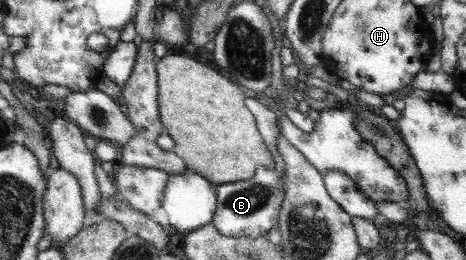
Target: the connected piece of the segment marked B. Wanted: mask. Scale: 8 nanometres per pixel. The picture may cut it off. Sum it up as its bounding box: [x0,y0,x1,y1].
[212,167,286,239]

